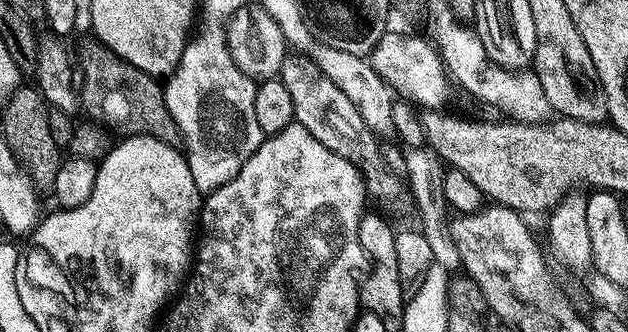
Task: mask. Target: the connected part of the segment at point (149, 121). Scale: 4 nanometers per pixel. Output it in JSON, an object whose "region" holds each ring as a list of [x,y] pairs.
{"region":[[[92,41],[87,43],[80,49],[79,55],[77,51],[77,67],[83,70],[83,87],[81,83],[81,103],[88,107],[96,120],[104,119],[107,123],[132,123],[132,128],[138,129],[140,132],[152,135],[158,139],[167,139],[176,134],[177,128],[175,118],[169,113],[167,102],[163,96],[164,88],[161,86],[160,80],[154,75],[148,75],[142,67],[134,67],[129,65],[129,61],[125,61],[117,53],[113,52],[100,41]]]}

